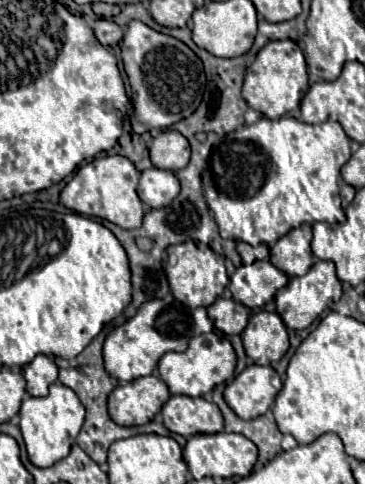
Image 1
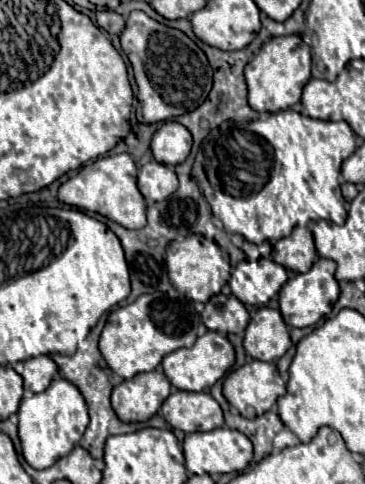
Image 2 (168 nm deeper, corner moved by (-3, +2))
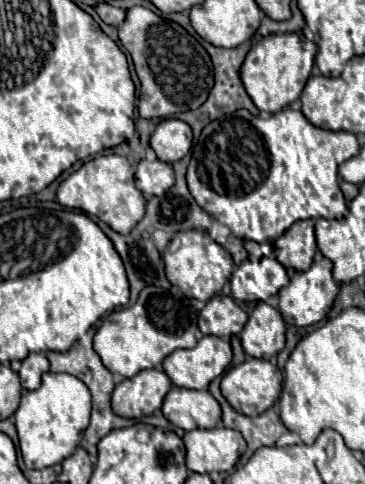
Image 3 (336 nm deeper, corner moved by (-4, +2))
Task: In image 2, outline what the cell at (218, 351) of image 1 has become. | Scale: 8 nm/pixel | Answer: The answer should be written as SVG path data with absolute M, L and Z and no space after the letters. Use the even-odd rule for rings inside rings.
M207 331L205 335L197 337L193 347L177 349L177 351L169 353L161 361L161 367L163 367L163 373L167 375L167 379L171 381L171 385L177 387L177 389L183 389L183 391L209 391L211 385L215 385L215 381L225 377L225 373L233 367L233 363L235 363L235 349L229 343L229 339L215 333L215 331Z

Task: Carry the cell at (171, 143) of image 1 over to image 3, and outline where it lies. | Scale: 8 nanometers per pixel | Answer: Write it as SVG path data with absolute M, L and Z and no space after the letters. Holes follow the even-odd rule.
M164 119L150 137L150 147L164 163L182 159L192 149L192 129L180 119Z

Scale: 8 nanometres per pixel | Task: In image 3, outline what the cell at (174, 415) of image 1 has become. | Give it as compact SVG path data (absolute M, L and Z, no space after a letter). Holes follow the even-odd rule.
M172 387L162 405L164 417L184 431L212 429L220 423L220 405L210 391Z

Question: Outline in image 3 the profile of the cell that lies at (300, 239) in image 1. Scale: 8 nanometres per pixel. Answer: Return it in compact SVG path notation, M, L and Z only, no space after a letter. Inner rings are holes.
M312 219L296 221L284 235L274 241L276 259L294 271L304 271L312 265L316 253L315 223Z

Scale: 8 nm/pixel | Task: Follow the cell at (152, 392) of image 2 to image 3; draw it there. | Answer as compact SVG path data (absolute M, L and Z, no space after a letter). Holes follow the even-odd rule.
M162 369L140 371L132 379L124 379L112 393L112 411L120 417L140 419L162 407L172 383Z

